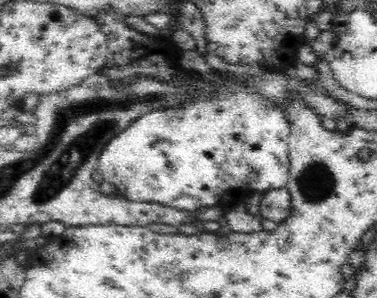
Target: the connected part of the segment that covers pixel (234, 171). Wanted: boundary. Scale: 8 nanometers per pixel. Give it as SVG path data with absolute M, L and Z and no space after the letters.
M199 84L191 102L180 107L149 112L139 116L121 134L104 146L96 170L102 180L111 183L121 199L161 205L194 212L215 207L235 190L266 191L287 187L290 174L289 139L291 124L286 112L260 96L254 88L225 84L216 92L210 84Z

